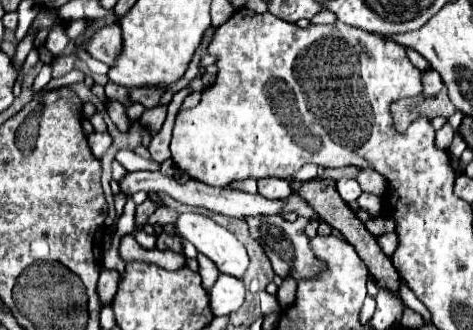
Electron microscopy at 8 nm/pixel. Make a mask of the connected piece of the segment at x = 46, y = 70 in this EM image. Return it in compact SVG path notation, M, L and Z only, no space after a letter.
M43 65L41 73L33 81L33 93L39 93L51 81L51 65Z

